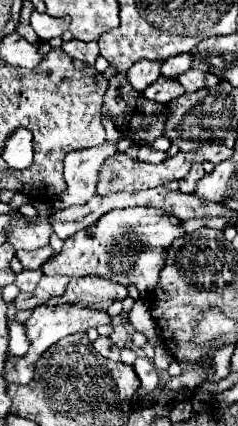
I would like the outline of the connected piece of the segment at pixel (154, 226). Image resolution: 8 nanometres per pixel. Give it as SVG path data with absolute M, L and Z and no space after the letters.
M135 206L125 210L111 210L91 228L77 232L71 236L71 240L65 240L61 254L43 264L41 270L45 276L103 276L123 286L135 286L139 294L145 296L159 284L159 272L165 266L167 248L175 238L185 234L181 224L183 222L179 218L167 214L161 208Z

